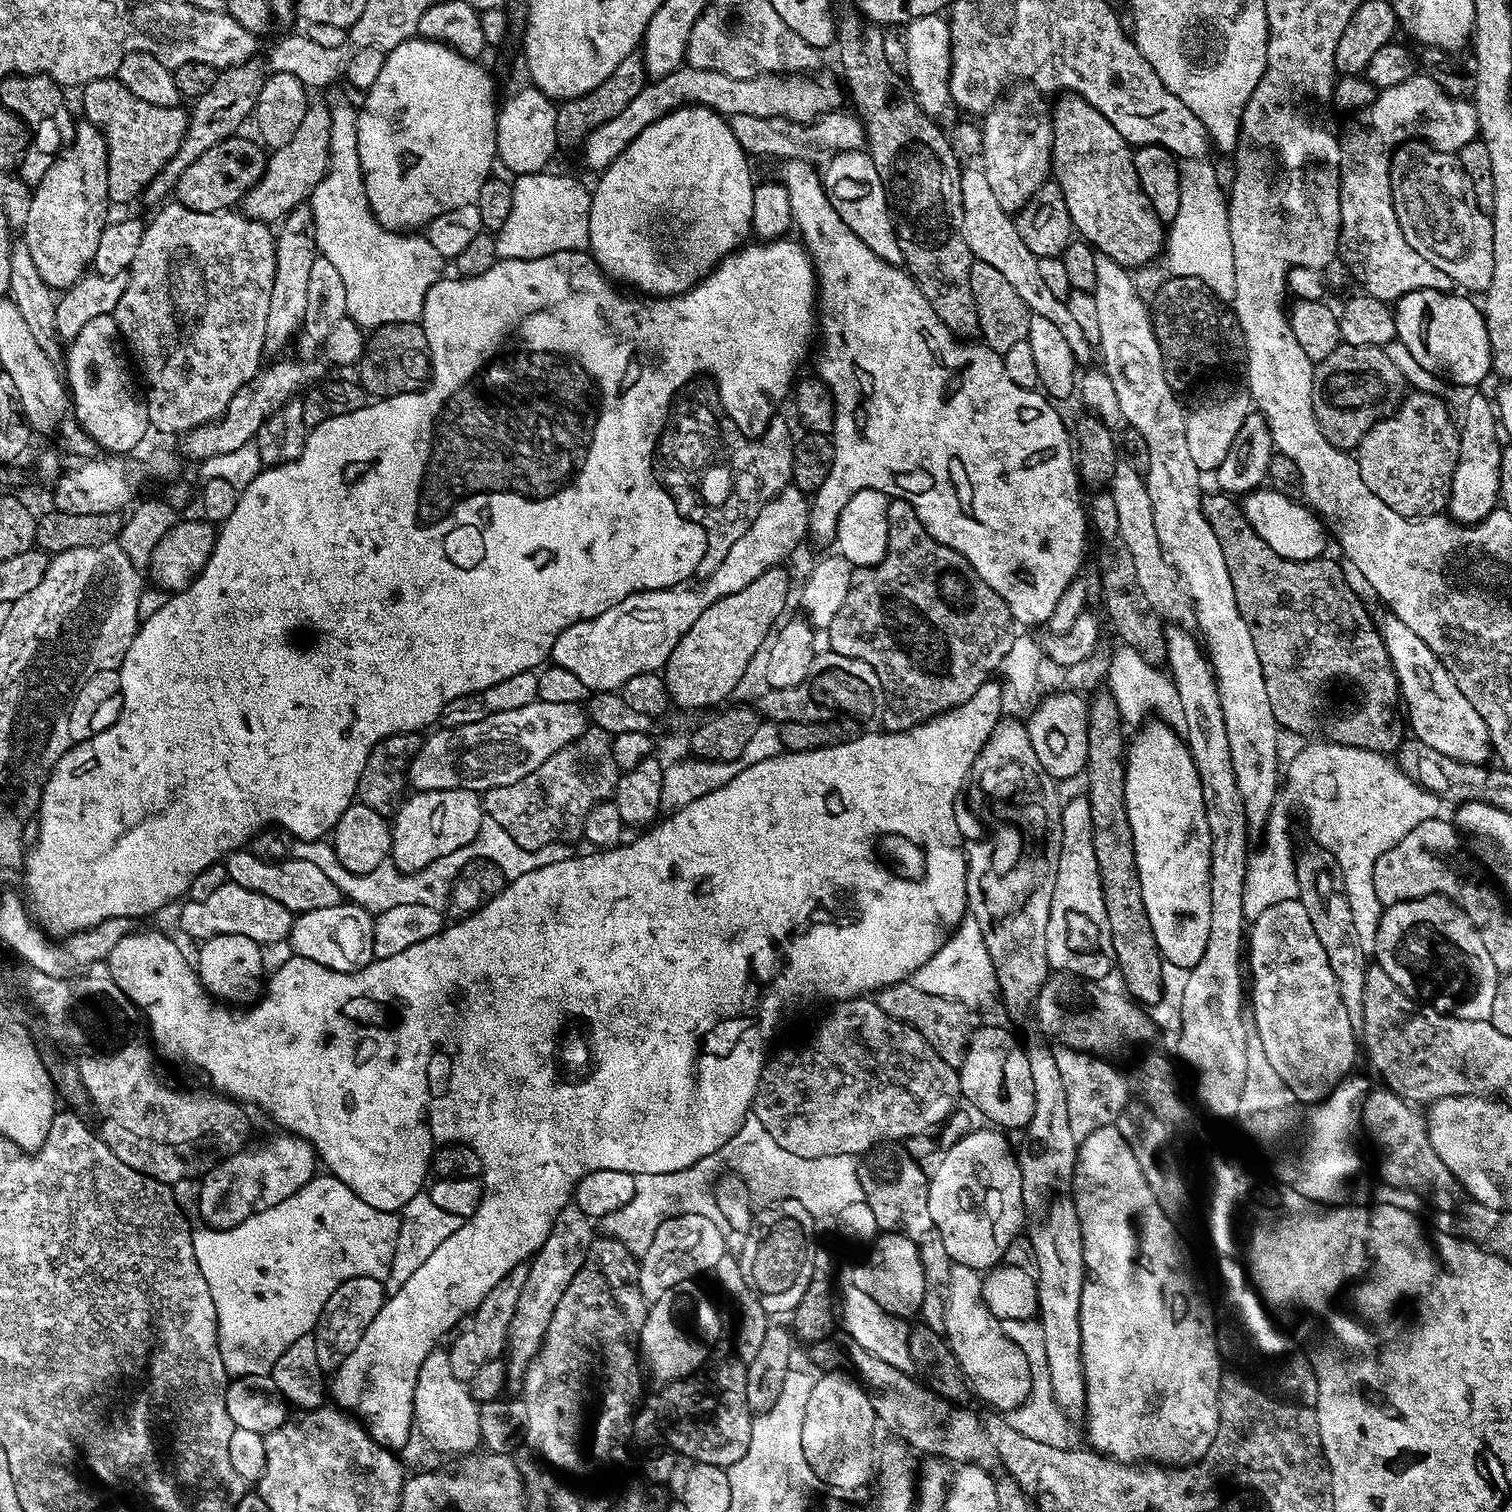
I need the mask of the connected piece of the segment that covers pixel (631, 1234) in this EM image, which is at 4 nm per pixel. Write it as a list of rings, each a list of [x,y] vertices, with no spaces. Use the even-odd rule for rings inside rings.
[[[708,1160],[708,1164],[695,1164],[666,1174],[638,1174],[635,1176],[634,1196],[630,1202],[598,1220],[599,1227],[604,1227],[603,1235],[612,1236],[618,1242],[622,1242],[626,1250],[630,1250],[638,1258],[643,1256],[644,1252],[649,1249],[646,1246],[646,1222],[656,1220],[656,1216],[662,1214],[662,1210],[668,1210],[668,1192],[686,1192],[686,1182],[694,1182],[690,1184],[690,1188],[694,1188],[692,1192],[702,1200],[702,1210],[704,1210],[702,1218],[714,1216],[714,1223],[723,1225],[724,1219],[716,1205],[714,1191],[718,1177],[724,1172],[720,1164],[724,1164],[724,1160]]]

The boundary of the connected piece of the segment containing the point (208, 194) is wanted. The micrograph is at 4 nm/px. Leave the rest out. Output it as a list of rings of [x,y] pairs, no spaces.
[[[244,134],[227,136],[194,158],[194,162],[182,170],[182,178],[178,178],[174,189],[175,203],[199,212],[235,209],[243,201],[244,195],[260,181],[264,167],[268,165],[265,149],[253,140],[247,140]]]

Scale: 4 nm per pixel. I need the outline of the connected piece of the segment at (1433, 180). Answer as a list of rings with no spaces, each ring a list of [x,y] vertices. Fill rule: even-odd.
[[[1419,138],[1406,141],[1392,154],[1390,190],[1406,242],[1426,262],[1434,262],[1457,289],[1468,294],[1487,292],[1490,278],[1494,278],[1492,217],[1477,204],[1472,180],[1462,170],[1459,155],[1438,150]]]

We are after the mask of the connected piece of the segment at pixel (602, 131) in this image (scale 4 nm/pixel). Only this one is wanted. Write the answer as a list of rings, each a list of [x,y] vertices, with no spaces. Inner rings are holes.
[[[678,67],[670,74],[645,83],[644,88],[634,94],[634,98],[620,114],[585,136],[582,141],[584,164],[588,168],[596,168],[595,170],[609,168],[618,158],[618,154],[622,154],[622,150],[626,150],[626,146],[634,142],[634,138],[638,138],[638,134],[647,124],[653,124],[673,108],[686,104],[701,104],[704,108],[719,112],[725,118],[736,114],[752,114],[757,118],[784,116],[794,122],[811,124],[824,113],[839,109],[840,92],[842,96],[839,83],[827,84],[826,81],[815,80],[814,77],[812,74],[765,74],[754,78],[730,78],[730,74],[714,70]]]

